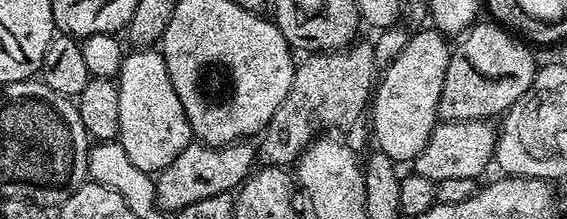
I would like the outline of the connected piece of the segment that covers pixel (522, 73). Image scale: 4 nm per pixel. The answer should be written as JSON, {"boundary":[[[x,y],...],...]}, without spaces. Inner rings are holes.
{"boundary":[[[494,21],[486,22],[476,22],[454,44],[449,69],[445,69],[445,85],[441,89],[440,120],[494,120],[494,115],[502,116],[533,85],[537,62],[531,56],[532,48],[506,27]]]}

